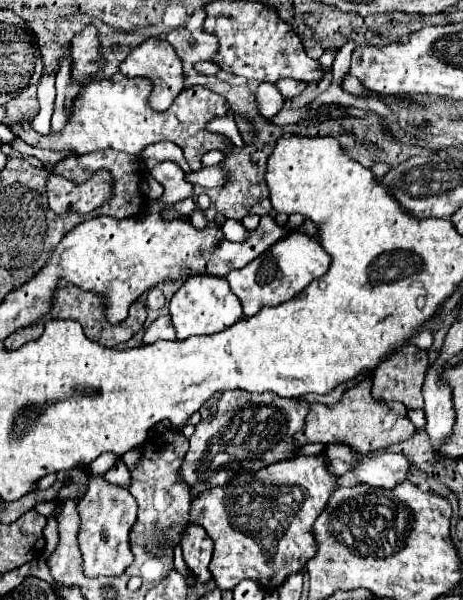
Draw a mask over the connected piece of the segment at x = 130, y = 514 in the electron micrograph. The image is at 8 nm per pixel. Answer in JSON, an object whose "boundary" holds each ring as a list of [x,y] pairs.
{"boundary":[[[91,476],[89,488],[79,502],[81,532],[79,548],[83,552],[83,570],[87,576],[121,576],[133,562],[129,550],[129,530],[137,518],[137,502],[131,494],[109,484],[103,476]]]}

